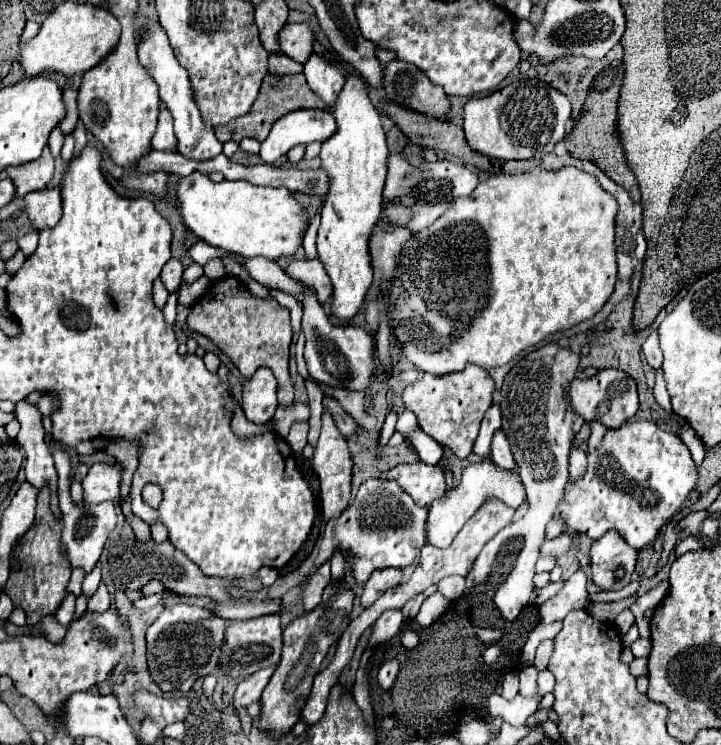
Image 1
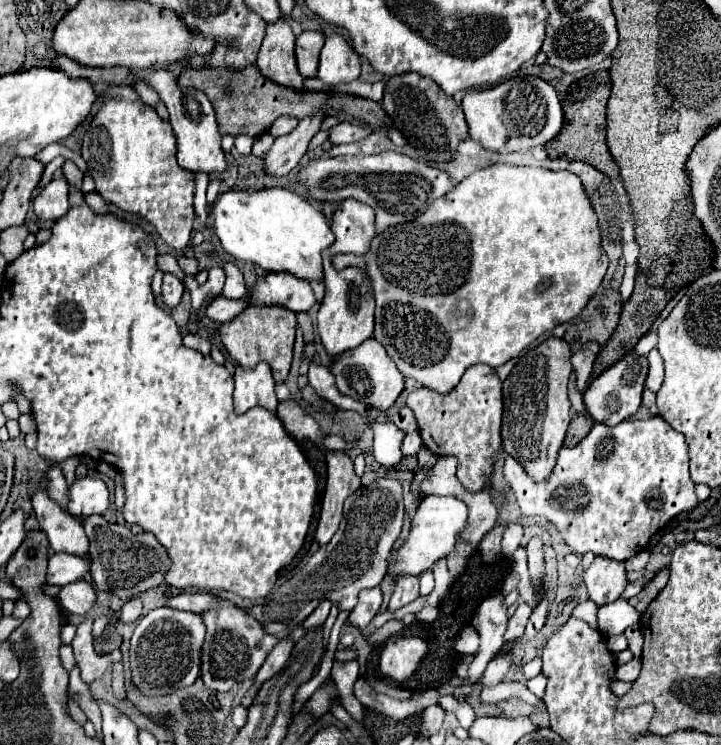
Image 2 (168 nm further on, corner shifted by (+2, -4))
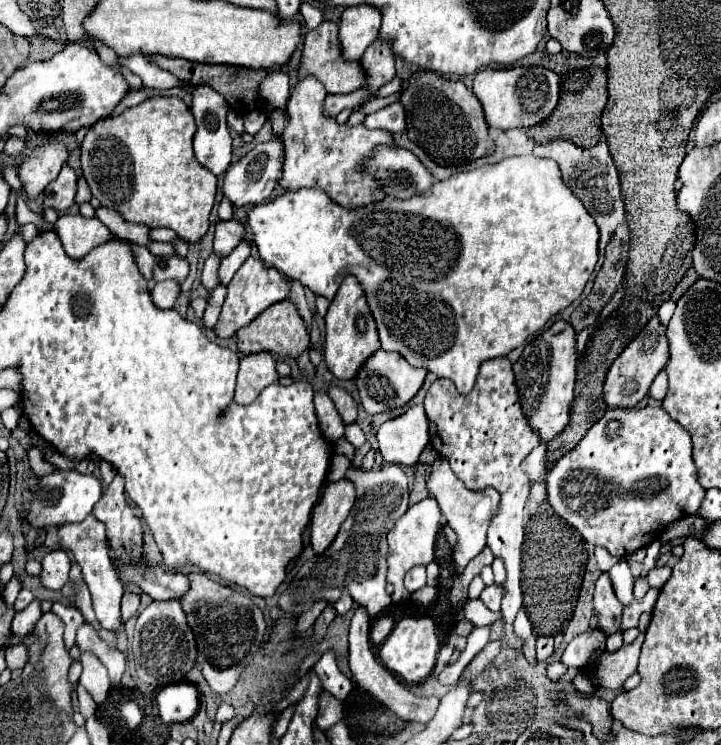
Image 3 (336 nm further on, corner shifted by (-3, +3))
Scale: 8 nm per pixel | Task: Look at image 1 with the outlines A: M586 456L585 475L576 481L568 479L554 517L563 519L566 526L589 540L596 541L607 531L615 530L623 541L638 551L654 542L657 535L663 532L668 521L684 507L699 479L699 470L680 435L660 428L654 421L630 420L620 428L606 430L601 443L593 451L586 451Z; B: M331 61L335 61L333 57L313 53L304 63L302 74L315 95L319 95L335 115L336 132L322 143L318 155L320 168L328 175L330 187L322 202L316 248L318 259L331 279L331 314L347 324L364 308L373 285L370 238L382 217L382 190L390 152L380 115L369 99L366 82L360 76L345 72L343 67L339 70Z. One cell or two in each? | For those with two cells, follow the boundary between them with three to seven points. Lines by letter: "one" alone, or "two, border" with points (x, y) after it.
A: one
B: two, border (346, 72), (342, 90), (332, 103), (331, 108)

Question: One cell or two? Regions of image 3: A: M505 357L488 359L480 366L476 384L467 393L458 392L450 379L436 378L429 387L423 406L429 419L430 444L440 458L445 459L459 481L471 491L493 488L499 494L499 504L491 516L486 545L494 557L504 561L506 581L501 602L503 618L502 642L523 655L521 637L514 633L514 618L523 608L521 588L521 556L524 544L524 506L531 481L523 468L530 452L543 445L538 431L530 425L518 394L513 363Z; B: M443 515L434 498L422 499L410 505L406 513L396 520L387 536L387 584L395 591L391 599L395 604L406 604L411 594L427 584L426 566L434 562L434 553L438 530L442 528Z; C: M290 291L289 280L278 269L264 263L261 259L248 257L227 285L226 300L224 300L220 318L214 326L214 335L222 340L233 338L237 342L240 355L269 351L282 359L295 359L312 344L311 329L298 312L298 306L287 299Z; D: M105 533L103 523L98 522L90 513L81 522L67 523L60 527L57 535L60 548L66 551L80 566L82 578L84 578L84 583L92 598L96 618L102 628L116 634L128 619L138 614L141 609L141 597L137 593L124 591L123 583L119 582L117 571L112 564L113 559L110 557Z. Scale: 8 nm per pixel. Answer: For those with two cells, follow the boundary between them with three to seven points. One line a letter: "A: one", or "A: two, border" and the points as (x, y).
A: one
B: two, border (425, 566), (423, 564), (412, 566), (405, 573), (402, 584), (410, 594)
C: two, border (286, 298), (268, 306), (256, 318), (239, 329), (234, 336), (235, 338)
D: two, border (125, 591), (120, 598), (121, 619), (124, 622)

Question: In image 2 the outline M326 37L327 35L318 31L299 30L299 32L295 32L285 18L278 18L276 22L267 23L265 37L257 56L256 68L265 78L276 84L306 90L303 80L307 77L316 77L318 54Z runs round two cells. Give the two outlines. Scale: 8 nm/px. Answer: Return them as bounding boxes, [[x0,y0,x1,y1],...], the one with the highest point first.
[[256,17,306,90],[294,30,327,78]]

